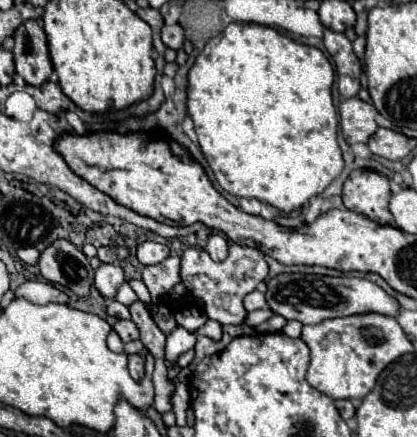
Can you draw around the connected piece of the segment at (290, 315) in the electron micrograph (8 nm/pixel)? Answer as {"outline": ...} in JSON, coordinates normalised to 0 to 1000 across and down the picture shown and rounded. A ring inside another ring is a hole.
{"outline":[[[679,625],[640,648],[640,693],[655,716],[683,730],[712,730],[727,744],[760,744],[779,730],[866,721],[866,716],[914,716],[947,725],[957,716],[957,693],[928,675],[909,652],[866,634],[784,634],[784,629],[722,629]]]}

